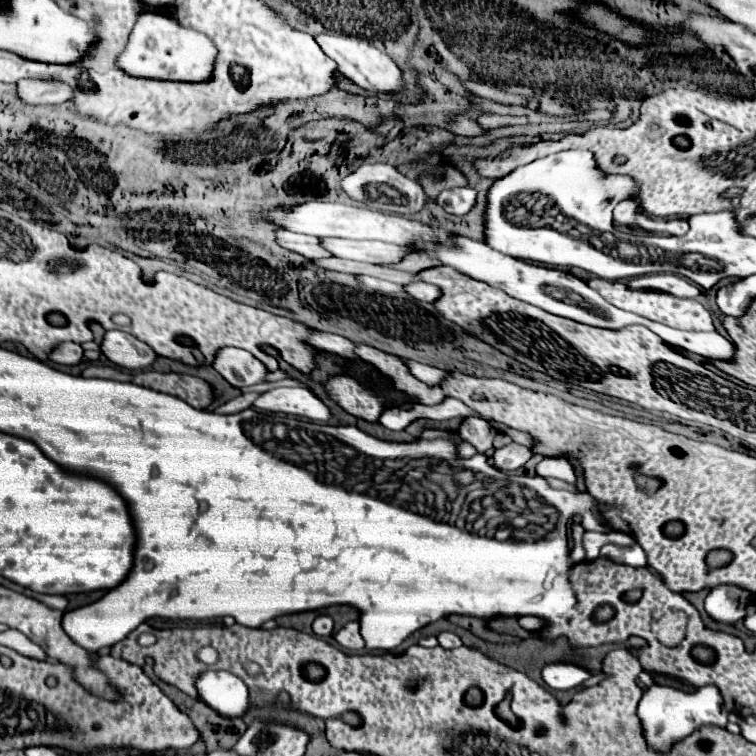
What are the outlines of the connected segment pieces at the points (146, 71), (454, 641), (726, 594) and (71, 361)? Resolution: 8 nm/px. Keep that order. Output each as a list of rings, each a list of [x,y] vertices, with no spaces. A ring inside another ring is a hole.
[[[143,13],[139,15],[129,43],[117,55],[115,65],[129,77],[155,79],[155,81],[183,81],[183,83],[203,83],[213,79],[213,65],[217,59],[215,43],[195,31],[181,27],[173,19],[161,13]]]
[[[439,633],[439,635],[437,635],[437,641],[439,641],[439,645],[445,647],[445,649],[461,647],[461,639],[459,639],[455,633]]]
[[[717,587],[717,589],[709,591],[709,595],[705,599],[705,611],[713,621],[733,625],[747,615],[745,613],[747,599],[749,599],[749,595],[745,595],[745,601],[743,601],[741,591],[737,591],[733,587]]]
[[[59,343],[49,353],[49,359],[59,365],[79,365],[83,359],[83,349],[77,343]]]

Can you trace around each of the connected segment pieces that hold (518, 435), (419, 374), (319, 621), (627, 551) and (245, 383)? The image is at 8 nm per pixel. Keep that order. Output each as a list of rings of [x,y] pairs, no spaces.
[[[491,421],[490,424],[496,430],[509,435],[514,442],[529,447],[530,449],[533,448],[533,438],[528,433],[511,429],[501,423],[495,423],[494,421]]]
[[[403,358],[411,374],[429,386],[439,384],[447,376],[445,370]]]
[[[327,615],[317,617],[317,619],[313,621],[313,631],[315,631],[315,635],[319,635],[319,637],[331,635],[331,631],[333,631],[333,621],[331,621],[331,617],[327,617]]]
[[[635,543],[631,547],[619,547],[619,545],[603,545],[601,557],[611,559],[613,563],[623,563],[631,567],[647,567],[647,555],[645,551]]]
[[[223,347],[217,353],[217,359],[213,363],[213,369],[223,375],[233,387],[249,387],[255,383],[263,383],[267,371],[261,365],[259,359],[255,359],[251,353],[235,347]]]

